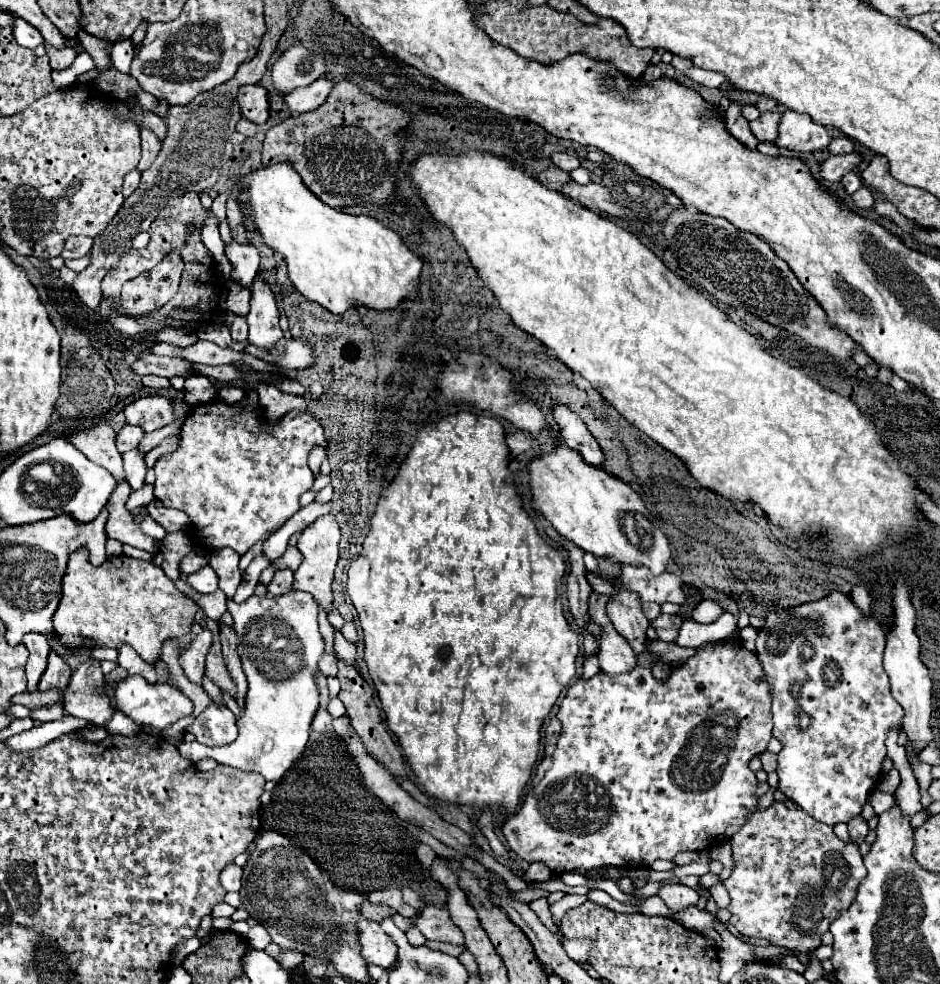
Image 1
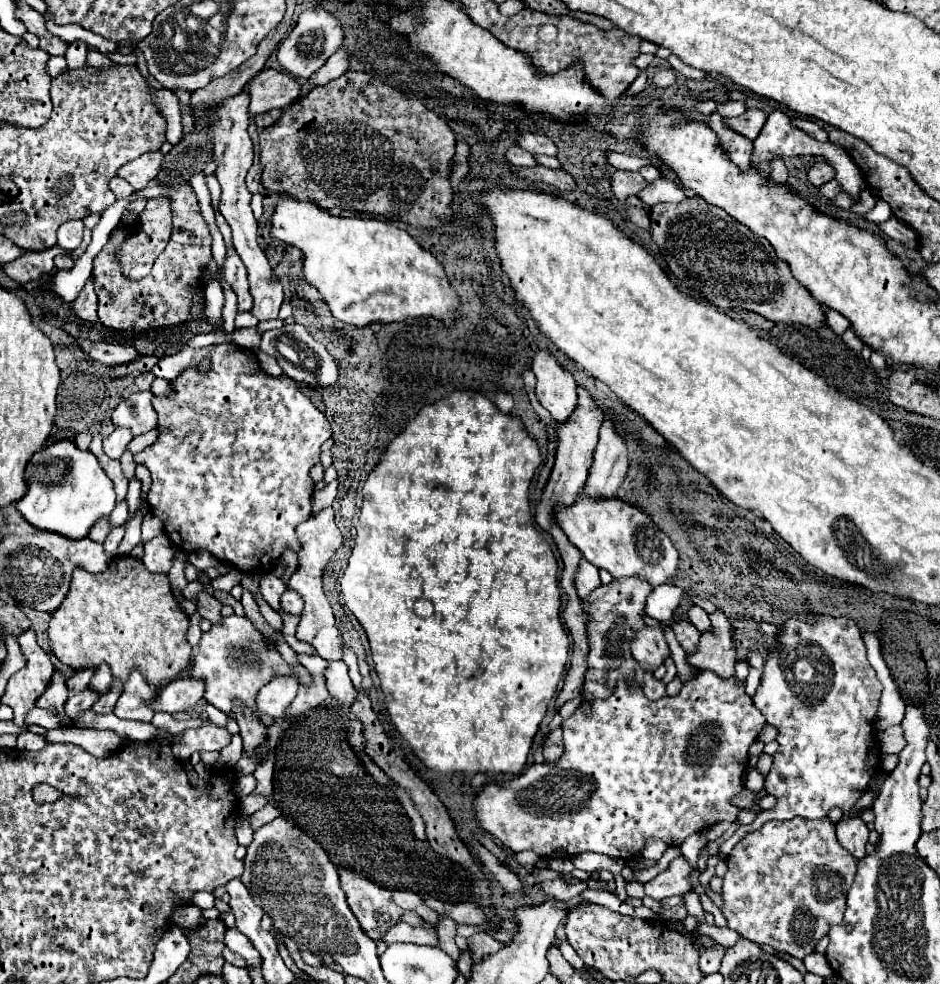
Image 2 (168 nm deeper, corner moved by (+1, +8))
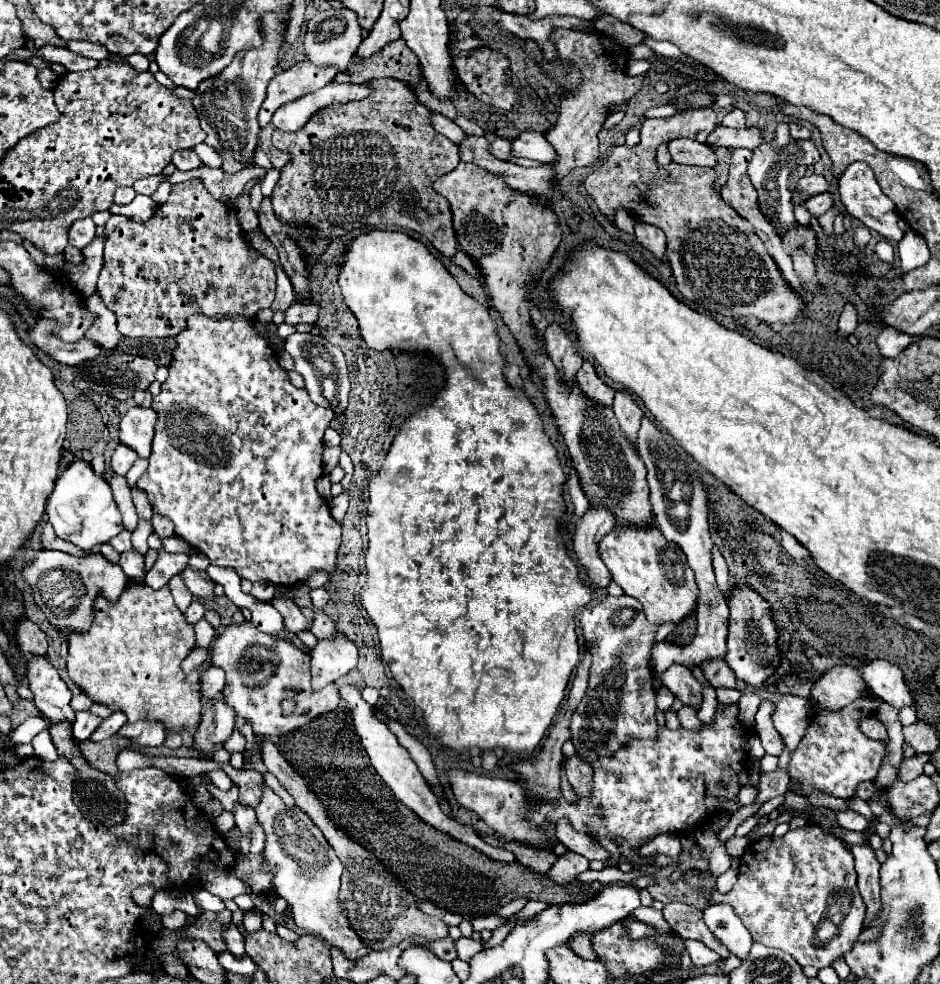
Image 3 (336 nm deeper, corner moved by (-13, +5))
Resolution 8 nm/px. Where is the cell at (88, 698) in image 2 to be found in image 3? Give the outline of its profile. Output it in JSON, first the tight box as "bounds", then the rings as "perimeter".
{"bounds":[72,712,102,740],"perimeter":[[[78,712],[76,722],[72,724],[72,736],[76,740],[88,740],[100,722],[102,722],[102,718],[92,716],[90,712]]]}

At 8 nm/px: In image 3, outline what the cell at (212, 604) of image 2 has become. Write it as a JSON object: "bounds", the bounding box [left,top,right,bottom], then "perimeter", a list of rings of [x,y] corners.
{"bounds":[182,566,214,600],"perimeter":[[[186,566],[182,572],[182,582],[186,584],[186,588],[198,596],[198,598],[204,598],[204,600],[212,600],[214,598],[214,582],[208,578],[206,572],[202,570],[194,570],[190,566]]]}

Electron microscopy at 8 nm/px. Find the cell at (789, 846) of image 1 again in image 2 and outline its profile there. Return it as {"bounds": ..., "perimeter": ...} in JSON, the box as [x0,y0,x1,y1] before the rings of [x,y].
{"bounds":[722,817,858,959],"perimeter":[[[794,817],[790,821],[768,821],[762,829],[746,833],[727,856],[727,867],[722,886],[722,913],[728,919],[728,927],[754,943],[768,945],[802,959],[816,949],[818,939],[826,935],[832,925],[844,921],[846,893],[854,883],[858,861],[854,861],[854,855],[838,843],[834,823],[828,817]]]}

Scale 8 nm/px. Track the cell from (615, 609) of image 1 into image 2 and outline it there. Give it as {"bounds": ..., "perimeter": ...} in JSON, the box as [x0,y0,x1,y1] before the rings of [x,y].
{"bounds":[630,625,670,669],"perimeter":[[[644,625],[634,633],[630,641],[630,649],[632,649],[632,657],[638,659],[644,665],[644,669],[656,669],[658,665],[664,663],[664,659],[670,653],[662,629],[648,625]]]}

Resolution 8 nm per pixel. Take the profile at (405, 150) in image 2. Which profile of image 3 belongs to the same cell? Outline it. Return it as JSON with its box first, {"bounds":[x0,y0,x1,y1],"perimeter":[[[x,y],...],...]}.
{"bounds":[270,78,458,256],"perimeter":[[[380,78],[372,80],[372,88],[374,92],[364,102],[326,106],[300,132],[274,132],[272,144],[290,154],[270,196],[274,212],[282,222],[290,226],[306,224],[330,240],[366,226],[400,226],[422,234],[442,256],[454,256],[458,246],[452,230],[452,212],[448,210],[448,202],[432,190],[432,182],[458,166],[456,144],[430,126],[430,110],[416,100],[416,94],[404,82]]]}

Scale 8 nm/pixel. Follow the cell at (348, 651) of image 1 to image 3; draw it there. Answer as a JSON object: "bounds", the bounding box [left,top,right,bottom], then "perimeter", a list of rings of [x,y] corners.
{"bounds":[340,686,516,862],"perimeter":[[[354,686],[340,688],[340,694],[350,706],[351,714],[354,716],[356,732],[358,732],[358,736],[360,736],[360,740],[362,740],[362,746],[364,746],[364,750],[366,750],[366,754],[368,754],[368,758],[370,758],[372,766],[374,766],[374,764],[382,764],[382,762],[384,762],[384,774],[380,774],[380,778],[382,778],[382,780],[392,788],[394,796],[396,796],[402,804],[406,804],[410,810],[414,810],[414,812],[416,812],[424,822],[428,822],[432,828],[436,828],[436,830],[440,830],[440,832],[446,832],[446,834],[450,834],[452,838],[456,836],[458,840],[464,840],[468,846],[472,846],[472,848],[476,848],[476,850],[480,850],[480,852],[488,854],[492,860],[498,860],[498,858],[500,858],[502,862],[516,862],[516,858],[514,858],[514,854],[512,854],[512,852],[488,846],[486,842],[482,842],[482,840],[474,834],[472,826],[460,826],[454,818],[448,818],[448,816],[442,812],[442,808],[440,808],[440,804],[438,804],[436,794],[430,790],[430,786],[428,786],[428,784],[426,784],[426,780],[422,778],[422,774],[420,774],[418,766],[414,764],[414,760],[410,758],[408,750],[406,750],[406,748],[402,748],[402,746],[398,744],[396,736],[388,730],[388,726],[386,726],[386,724],[378,722],[378,720],[372,716],[370,706],[360,698],[360,690],[358,690],[358,688],[354,688]]]}

